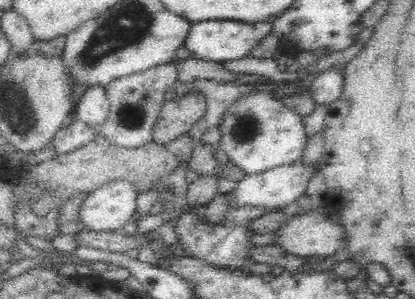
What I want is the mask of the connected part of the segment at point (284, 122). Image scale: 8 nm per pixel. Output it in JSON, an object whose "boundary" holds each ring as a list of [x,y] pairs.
{"boundary":[[[268,80],[266,84],[254,86],[257,90],[237,99],[218,125],[222,134],[219,148],[233,164],[245,171],[245,175],[262,173],[299,161],[308,139],[303,127],[303,116],[285,107],[277,99],[275,83]]]}

